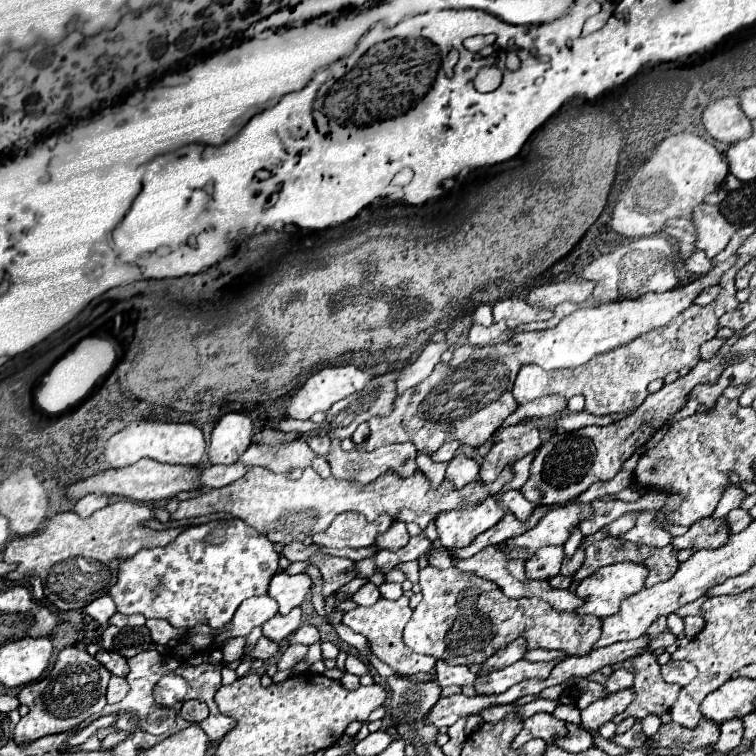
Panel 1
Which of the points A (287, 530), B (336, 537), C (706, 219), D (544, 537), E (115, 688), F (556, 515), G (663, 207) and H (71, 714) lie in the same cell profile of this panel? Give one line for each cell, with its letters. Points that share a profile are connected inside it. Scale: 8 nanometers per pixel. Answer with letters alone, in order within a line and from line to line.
A
B
C
D F
E
G
H

